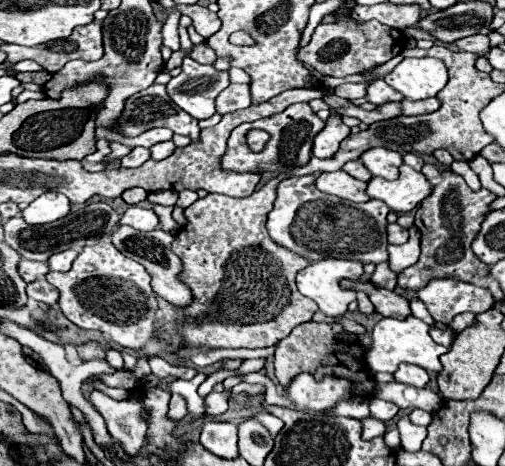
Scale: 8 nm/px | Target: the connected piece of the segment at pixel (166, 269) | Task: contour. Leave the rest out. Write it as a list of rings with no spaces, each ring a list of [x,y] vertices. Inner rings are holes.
[[[118,226],[112,232],[112,244],[128,258],[140,262],[148,274],[152,276],[152,288],[156,290],[156,294],[160,298],[164,298],[166,302],[170,302],[176,308],[184,308],[188,306],[194,298],[192,298],[192,290],[188,290],[188,286],[184,286],[184,282],[180,282],[180,272],[182,272],[182,262],[180,258],[172,252],[172,240],[174,236],[164,232],[164,230],[152,230],[152,232],[140,232],[140,230],[132,230],[132,226]]]

